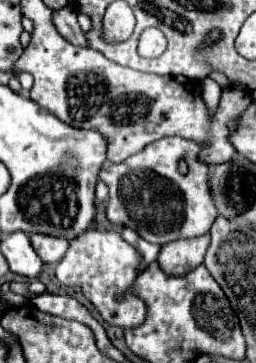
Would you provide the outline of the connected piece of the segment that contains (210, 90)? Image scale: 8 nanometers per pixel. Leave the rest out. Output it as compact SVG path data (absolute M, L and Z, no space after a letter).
M209 77L201 82L202 85L202 98L206 103L209 114L212 116L218 106L221 96L222 88Z

